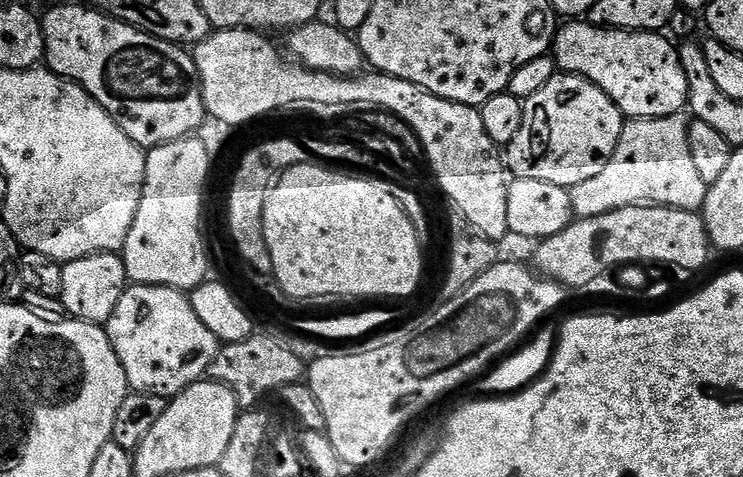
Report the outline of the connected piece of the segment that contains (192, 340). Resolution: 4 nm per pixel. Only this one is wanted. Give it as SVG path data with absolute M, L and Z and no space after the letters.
M157 284L129 286L122 298L118 298L118 306L114 306L114 314L110 314L106 331L110 346L114 346L114 354L118 354L118 362L122 362L122 370L126 370L129 389L165 398L177 396L196 381L205 379L221 345L221 341L210 334L210 330L206 330L198 314L194 314L191 299L181 289Z

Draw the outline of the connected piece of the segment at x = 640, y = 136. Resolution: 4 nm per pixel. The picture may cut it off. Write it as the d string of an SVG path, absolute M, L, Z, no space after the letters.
M684 114L666 118L650 118L649 120L629 119L622 130L622 138L618 138L614 158L610 158L610 162L606 162L606 167L595 178L589 178L587 182L571 188L573 213L582 220L613 212L616 208L633 208L634 206L677 208L699 213L704 207L704 199L709 185L702 182L690 155L689 123L689 117Z

